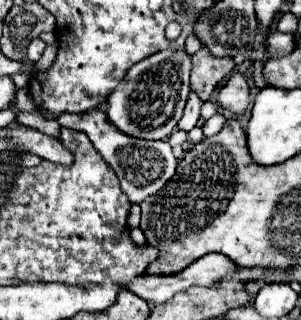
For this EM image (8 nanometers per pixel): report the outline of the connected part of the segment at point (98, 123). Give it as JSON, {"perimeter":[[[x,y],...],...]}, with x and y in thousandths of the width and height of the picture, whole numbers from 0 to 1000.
{"perimeter":[[[332,338],[292,344],[279,356],[213,350],[213,356],[179,363],[179,375],[193,375],[193,388],[213,400],[272,406],[292,419],[312,463],[339,481],[339,494],[385,538],[385,550],[399,563],[399,588],[425,613],[432,638],[465,638],[465,631],[478,631],[478,619],[498,619],[505,606],[538,594],[545,575],[585,538],[591,500],[578,494],[571,456],[558,444],[545,444],[545,438],[465,438],[465,431],[439,431],[425,419],[399,419],[399,406],[385,406],[385,394],[372,394],[359,381],[359,363]]]}

